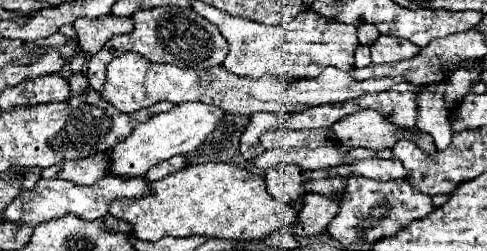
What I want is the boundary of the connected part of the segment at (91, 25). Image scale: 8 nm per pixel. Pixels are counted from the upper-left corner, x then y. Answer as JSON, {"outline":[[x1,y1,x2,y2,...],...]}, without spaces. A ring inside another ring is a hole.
{"outline":[[100,16,100,18,80,18,74,22,74,30,78,36,78,42,84,52,96,54,106,40,110,40,116,34,126,34,134,28,132,18,122,16]]}

